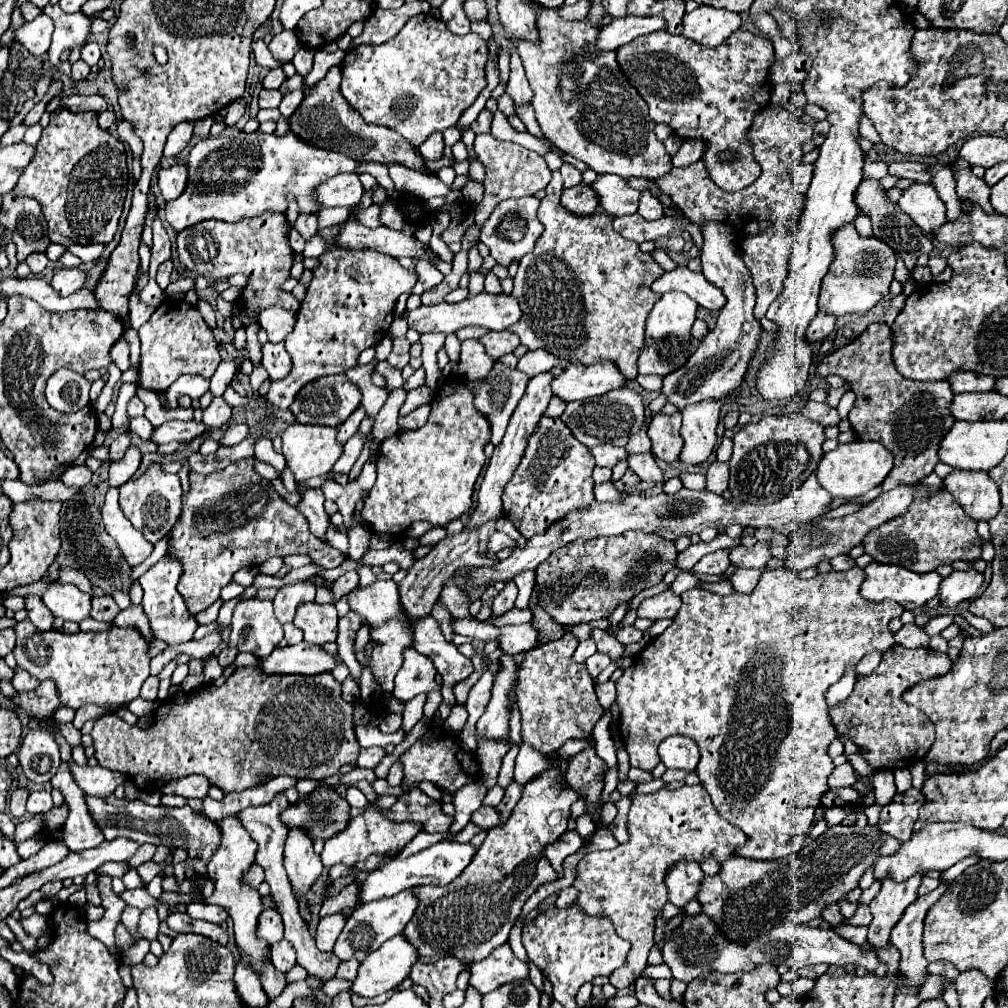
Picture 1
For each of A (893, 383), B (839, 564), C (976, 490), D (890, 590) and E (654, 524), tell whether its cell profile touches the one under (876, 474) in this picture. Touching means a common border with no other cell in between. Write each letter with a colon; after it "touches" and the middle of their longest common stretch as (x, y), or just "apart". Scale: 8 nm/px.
A: touches (887, 448)
B: apart
C: apart
D: apart
E: touches (822, 486)

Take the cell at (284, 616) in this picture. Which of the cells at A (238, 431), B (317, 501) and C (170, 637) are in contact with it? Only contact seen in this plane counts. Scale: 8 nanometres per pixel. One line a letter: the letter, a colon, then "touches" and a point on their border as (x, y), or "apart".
A: apart
B: apart
C: apart

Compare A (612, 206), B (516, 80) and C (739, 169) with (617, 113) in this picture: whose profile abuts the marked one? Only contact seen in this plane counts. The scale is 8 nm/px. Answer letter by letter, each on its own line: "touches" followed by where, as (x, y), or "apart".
A: touches (613, 173)
B: touches (526, 76)
C: touches (634, 87)

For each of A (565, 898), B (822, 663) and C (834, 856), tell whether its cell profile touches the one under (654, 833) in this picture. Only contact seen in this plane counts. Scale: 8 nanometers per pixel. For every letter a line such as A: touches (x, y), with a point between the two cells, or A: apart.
A: touches (577, 893)
B: touches (725, 818)
C: touches (728, 858)

